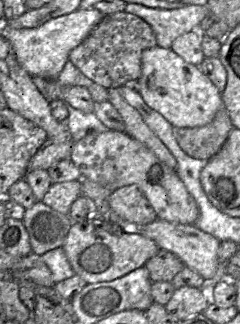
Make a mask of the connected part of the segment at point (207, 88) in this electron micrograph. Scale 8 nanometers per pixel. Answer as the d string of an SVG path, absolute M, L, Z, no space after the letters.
M155 46L141 56L140 94L173 127L200 127L210 123L223 107L222 93L200 70L184 61L171 48Z

